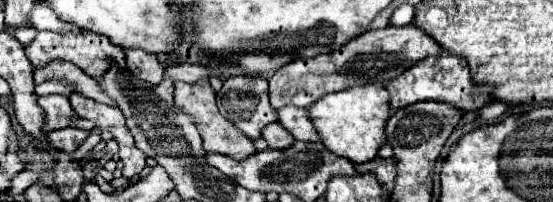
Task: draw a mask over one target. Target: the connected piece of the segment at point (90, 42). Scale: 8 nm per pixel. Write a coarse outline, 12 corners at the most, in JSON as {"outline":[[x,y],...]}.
{"outline":[[37,32],[25,46],[31,64],[53,58],[77,64],[99,78],[115,60],[125,69],[123,48],[109,38],[79,32]]}

